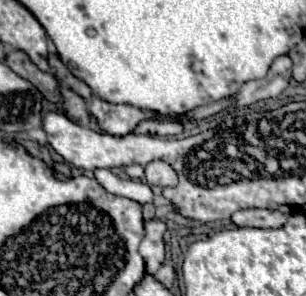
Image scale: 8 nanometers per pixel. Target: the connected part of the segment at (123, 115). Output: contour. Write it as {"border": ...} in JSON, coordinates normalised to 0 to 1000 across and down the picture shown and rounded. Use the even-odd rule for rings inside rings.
{"border":[[[301,324],[301,338],[288,345],[288,372],[320,405],[327,439],[373,453],[373,459],[412,459],[464,405],[510,405],[529,392],[516,378],[458,372],[458,365],[438,365],[418,351],[359,351],[320,324]],[[438,399],[444,399],[444,426],[438,426]]]}

